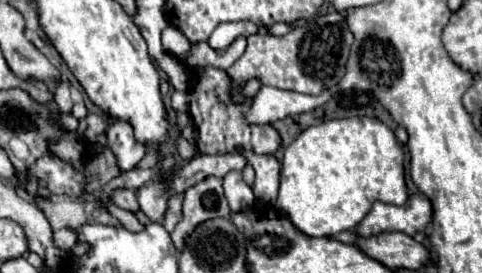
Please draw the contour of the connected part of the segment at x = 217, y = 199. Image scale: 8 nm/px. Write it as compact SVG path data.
M207 178L193 188L185 192L183 202L183 220L177 224L177 228L171 232L171 240L175 248L179 250L179 244L183 244L183 236L195 228L195 224L201 224L209 218L223 218L231 216L229 204L223 196L223 186L219 178Z

